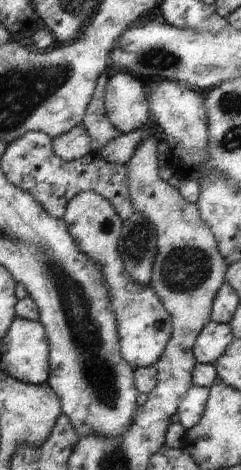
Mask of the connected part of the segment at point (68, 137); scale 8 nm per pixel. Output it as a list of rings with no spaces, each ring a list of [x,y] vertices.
[[[82,123],[68,130],[66,134],[54,138],[51,143],[55,154],[66,161],[83,158],[92,152],[90,136]]]

